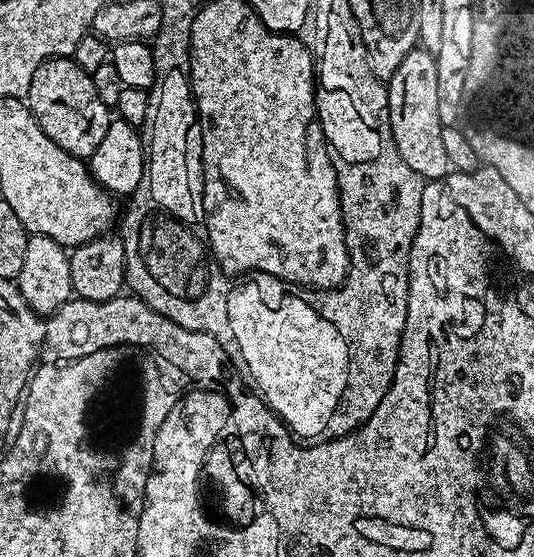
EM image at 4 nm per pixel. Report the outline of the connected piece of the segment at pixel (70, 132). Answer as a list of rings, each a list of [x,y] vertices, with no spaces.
[[[68,56],[47,59],[37,67],[25,101],[42,132],[71,156],[82,159],[89,159],[101,145],[111,120],[111,109],[99,98],[92,74]]]

